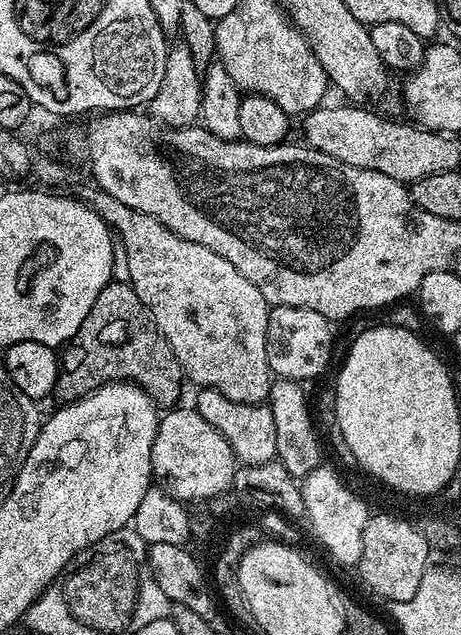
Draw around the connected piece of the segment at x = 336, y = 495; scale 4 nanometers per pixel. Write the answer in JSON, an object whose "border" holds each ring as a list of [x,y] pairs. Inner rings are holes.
{"border":[[[328,463],[312,469],[300,482],[305,517],[317,536],[317,541],[341,565],[356,566],[363,551],[363,533],[371,516],[371,509],[357,493],[345,486],[345,481]]]}

